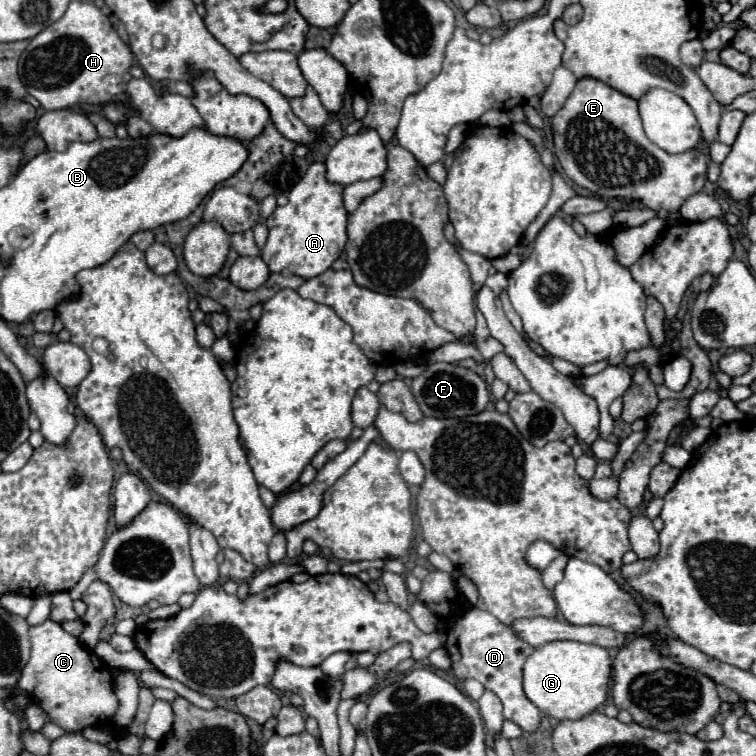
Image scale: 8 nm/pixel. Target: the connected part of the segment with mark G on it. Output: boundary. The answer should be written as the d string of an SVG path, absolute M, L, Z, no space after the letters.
M572 640L548 642L536 648L524 664L524 694L536 708L556 720L578 720L606 702L610 674L612 664L606 648Z

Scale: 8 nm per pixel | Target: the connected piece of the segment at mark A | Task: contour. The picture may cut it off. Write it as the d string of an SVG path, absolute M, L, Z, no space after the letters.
M314 162L308 168L304 178L290 190L288 204L278 206L274 214L266 220L270 234L260 258L266 262L270 272L288 270L306 280L320 276L332 266L346 244L348 212L342 204L342 190L344 186L326 182L322 162Z

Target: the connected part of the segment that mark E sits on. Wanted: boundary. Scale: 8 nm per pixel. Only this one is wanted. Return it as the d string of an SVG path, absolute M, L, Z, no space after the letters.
M596 78L578 80L564 106L552 118L552 136L556 146L556 158L560 160L560 166L574 184L606 198L632 198L634 202L654 210L662 220L676 214L684 200L700 192L706 182L708 158L704 156L704 152L694 148L682 154L668 154L666 150L658 148L654 142L648 140L642 130L638 102Z

